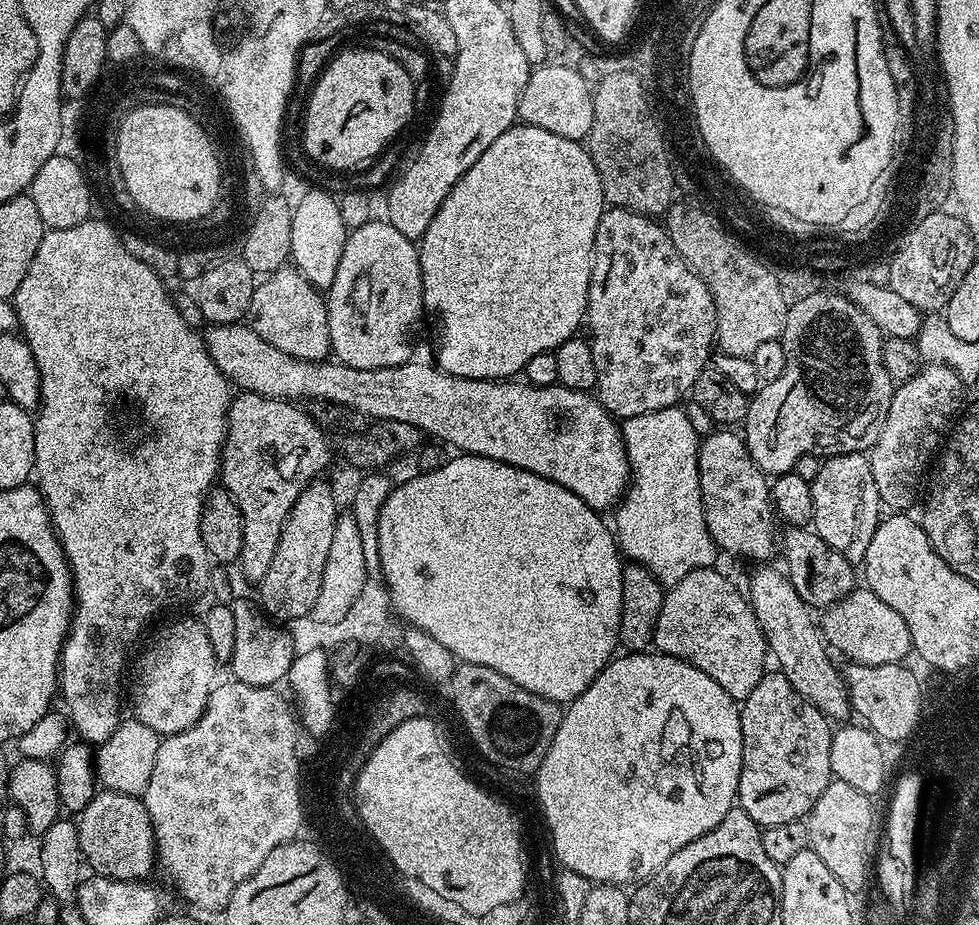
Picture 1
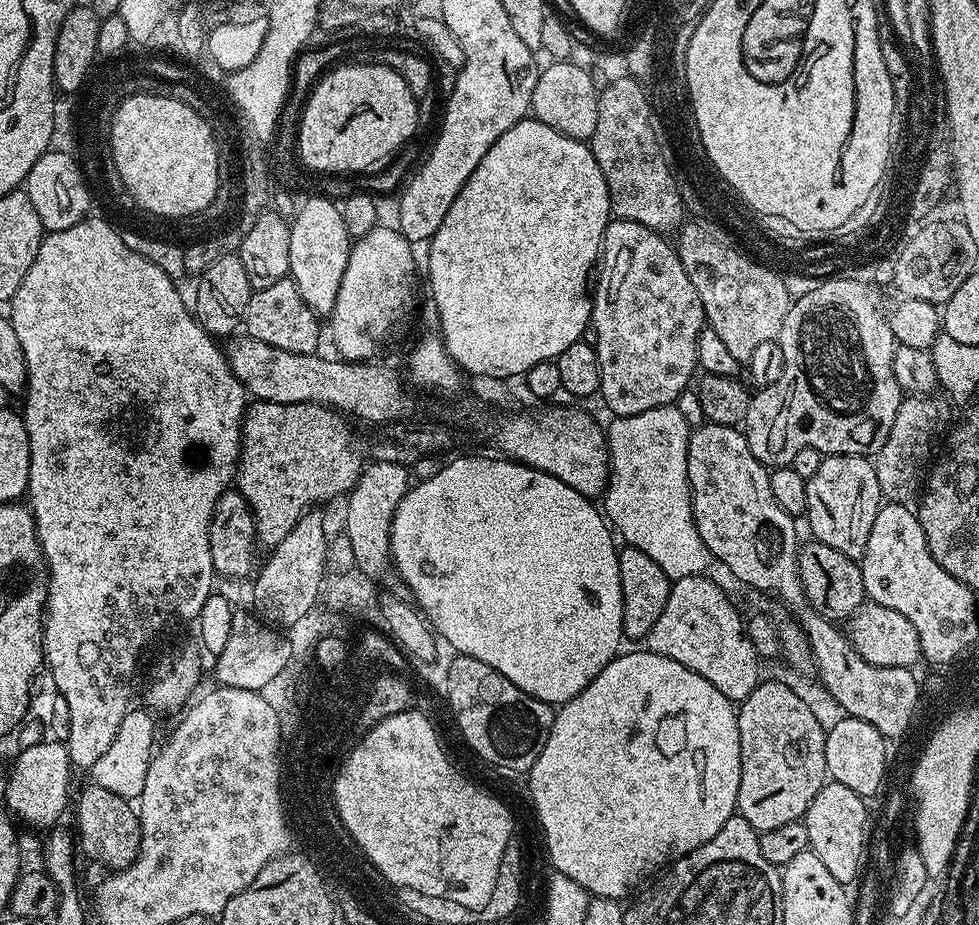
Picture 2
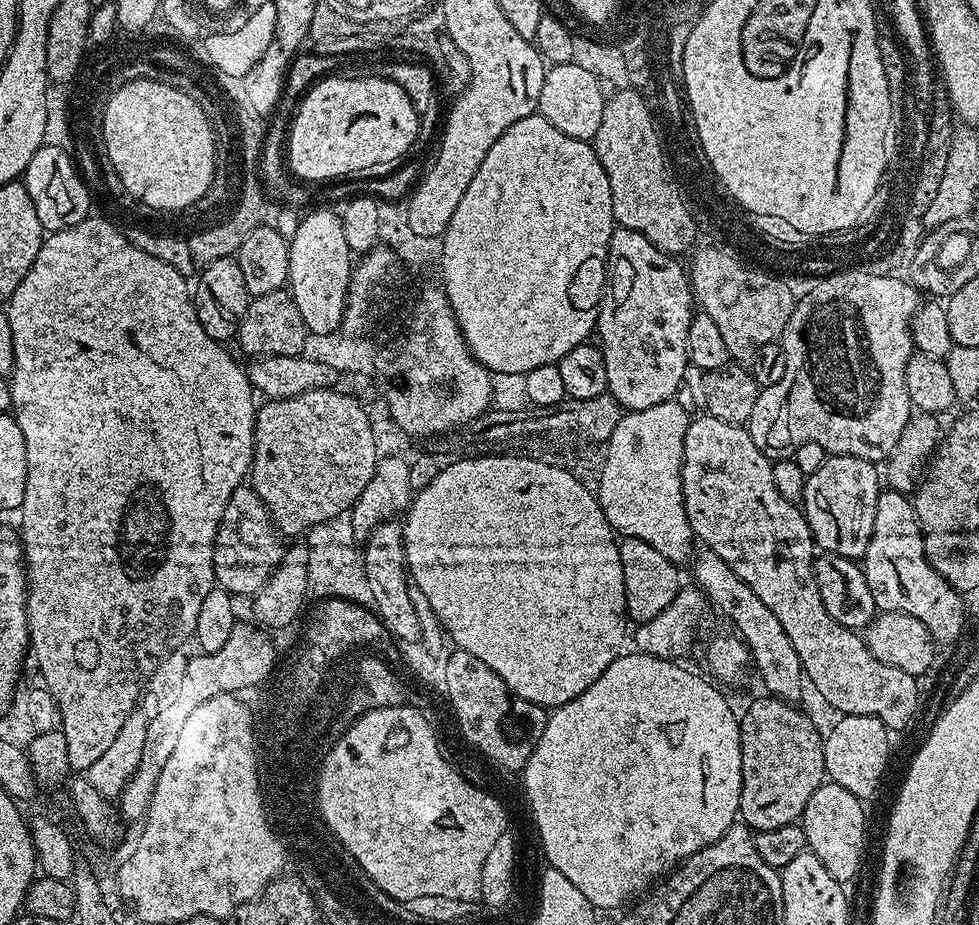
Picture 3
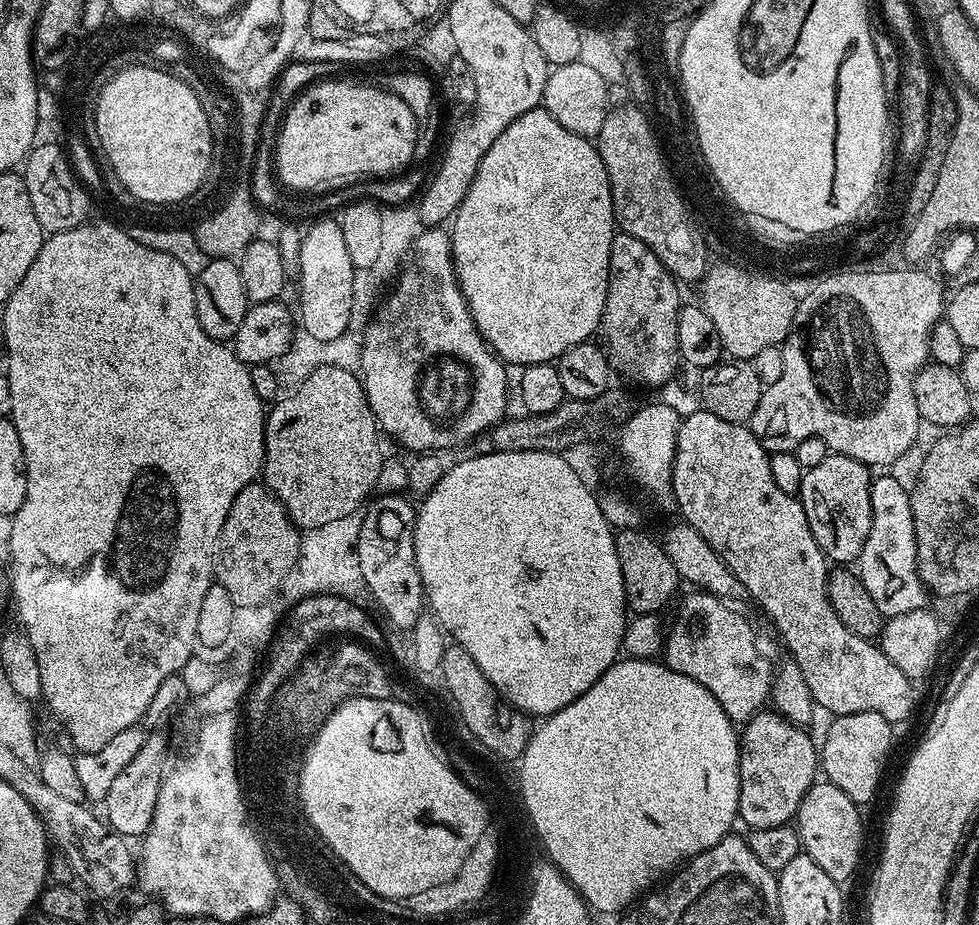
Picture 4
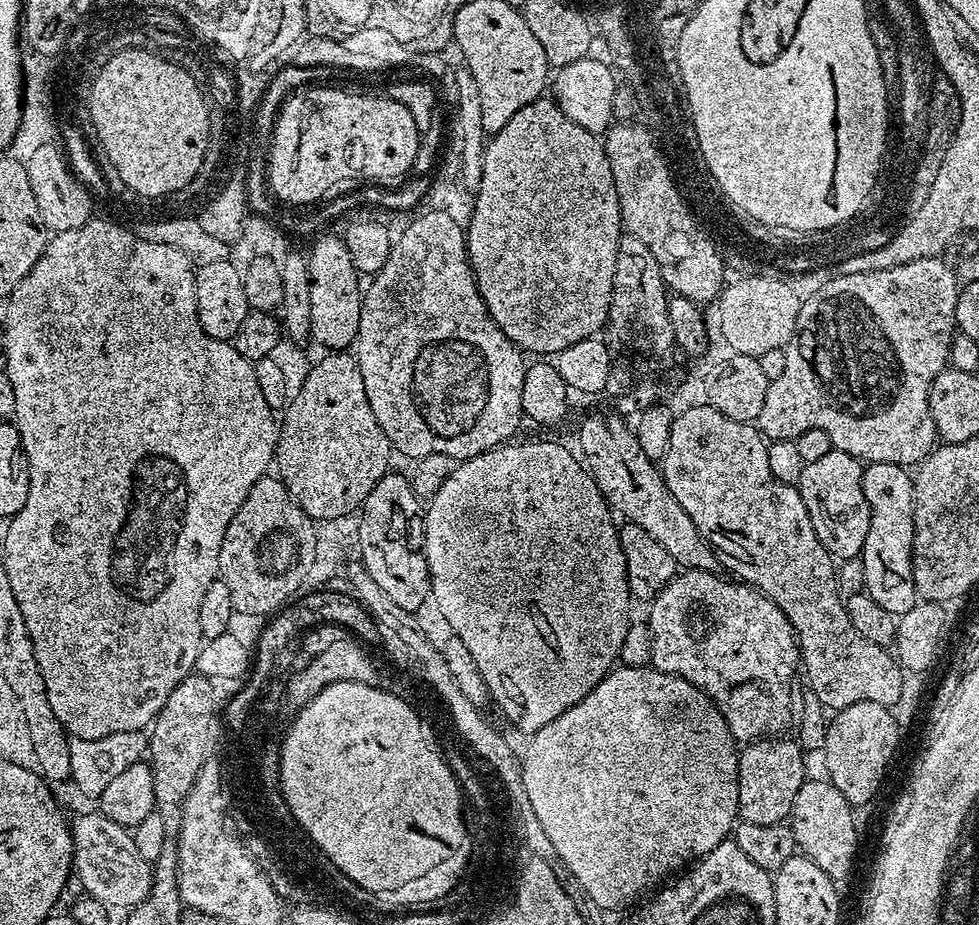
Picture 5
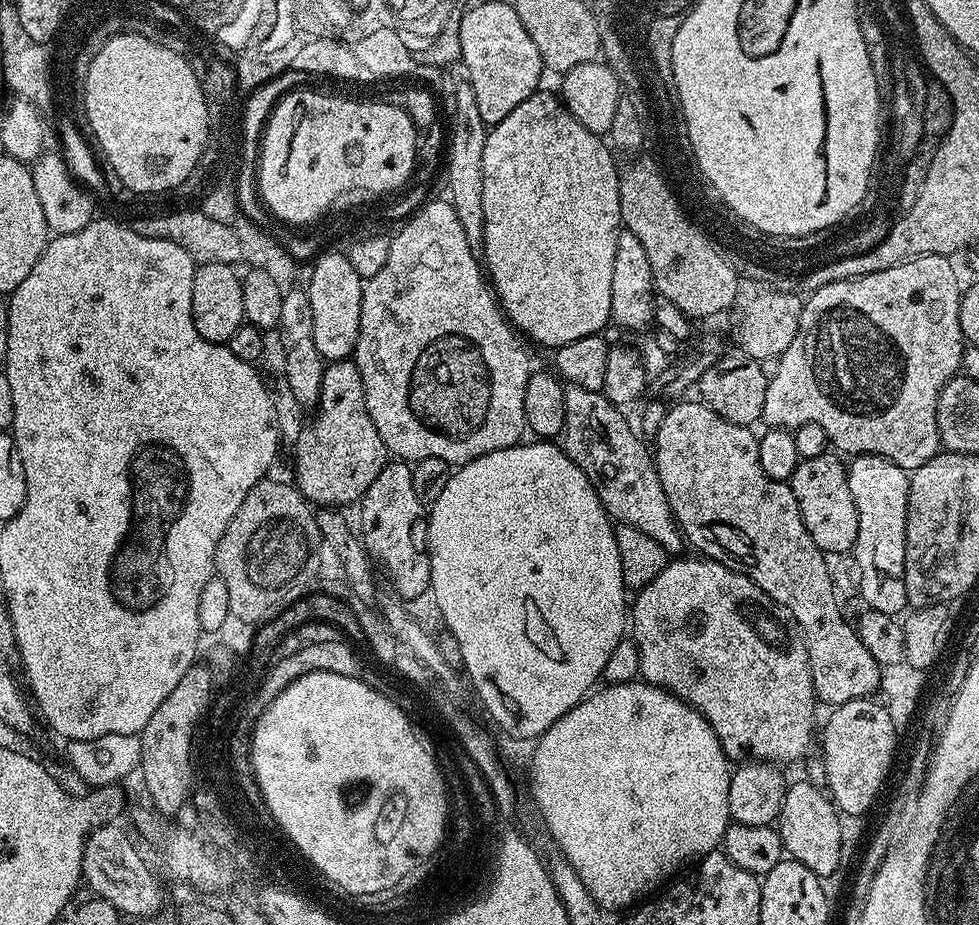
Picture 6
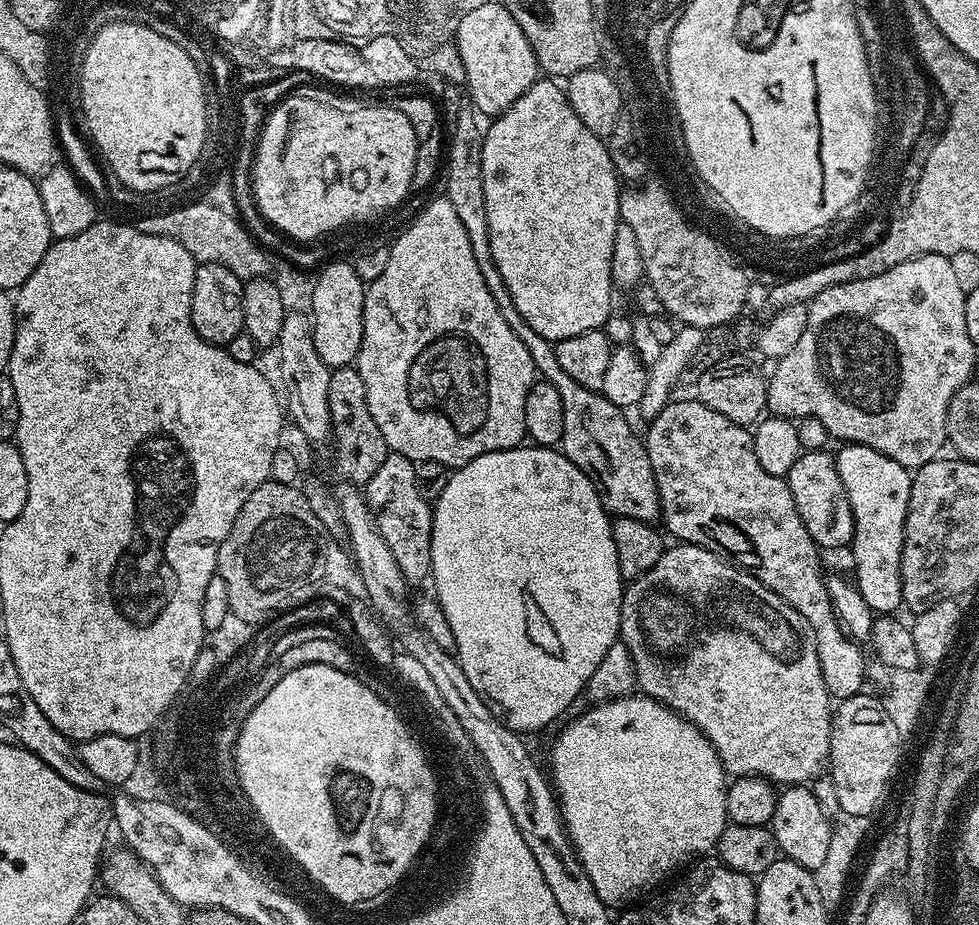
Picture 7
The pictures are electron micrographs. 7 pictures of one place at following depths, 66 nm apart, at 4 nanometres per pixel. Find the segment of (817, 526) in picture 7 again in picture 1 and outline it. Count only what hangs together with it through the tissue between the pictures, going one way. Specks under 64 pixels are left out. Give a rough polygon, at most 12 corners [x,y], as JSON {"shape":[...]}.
{"shape":[[863,452],[829,456],[810,483],[811,527],[863,561],[882,519]]}

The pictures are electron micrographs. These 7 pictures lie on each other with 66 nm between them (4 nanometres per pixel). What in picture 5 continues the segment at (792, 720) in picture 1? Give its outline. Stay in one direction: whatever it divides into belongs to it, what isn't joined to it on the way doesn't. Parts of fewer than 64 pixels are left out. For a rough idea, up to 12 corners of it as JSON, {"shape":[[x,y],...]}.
{"shape":[[795,739],[738,752],[738,816],[778,824],[805,782]]}

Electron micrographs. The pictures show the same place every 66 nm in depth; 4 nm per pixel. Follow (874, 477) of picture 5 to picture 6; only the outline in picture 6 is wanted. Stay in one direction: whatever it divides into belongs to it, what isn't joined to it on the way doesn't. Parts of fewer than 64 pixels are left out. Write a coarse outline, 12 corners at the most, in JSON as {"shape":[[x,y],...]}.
{"shape":[[881,456],[847,469],[854,557],[869,609],[899,617],[909,473]]}

